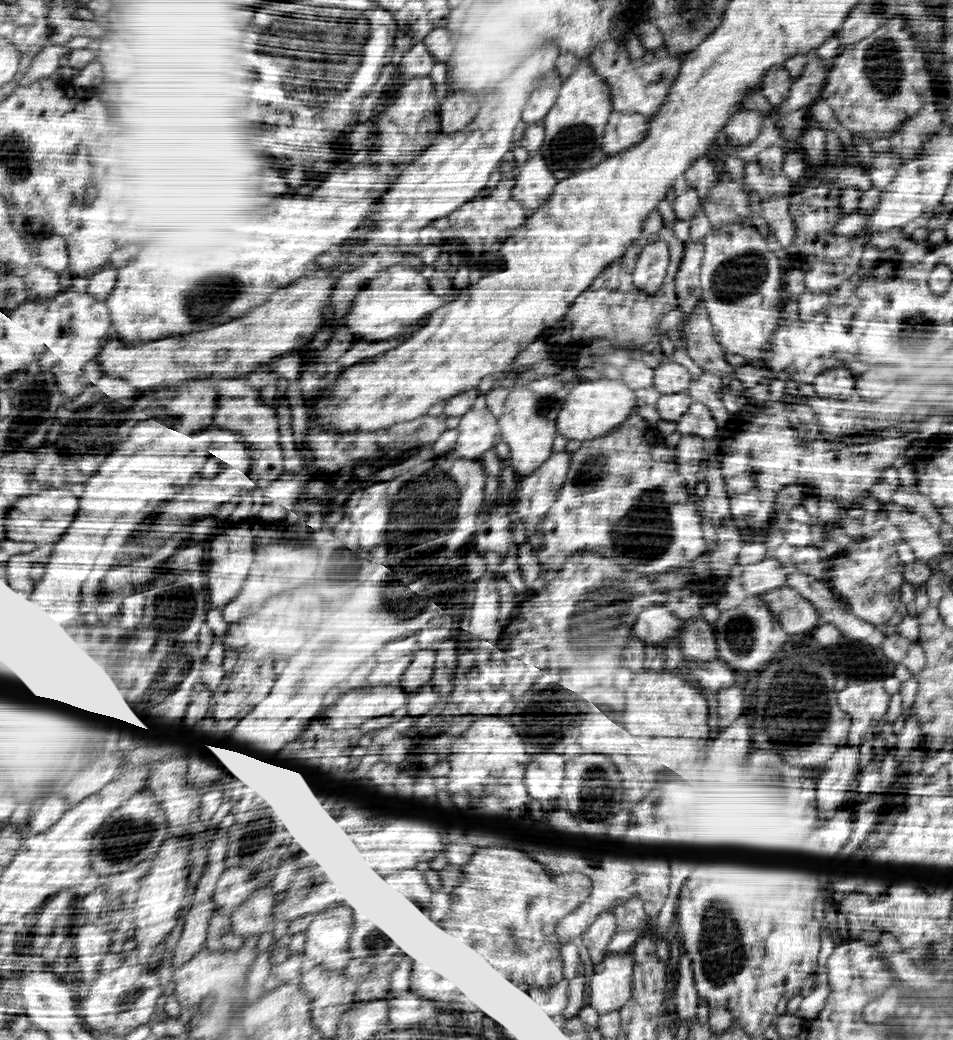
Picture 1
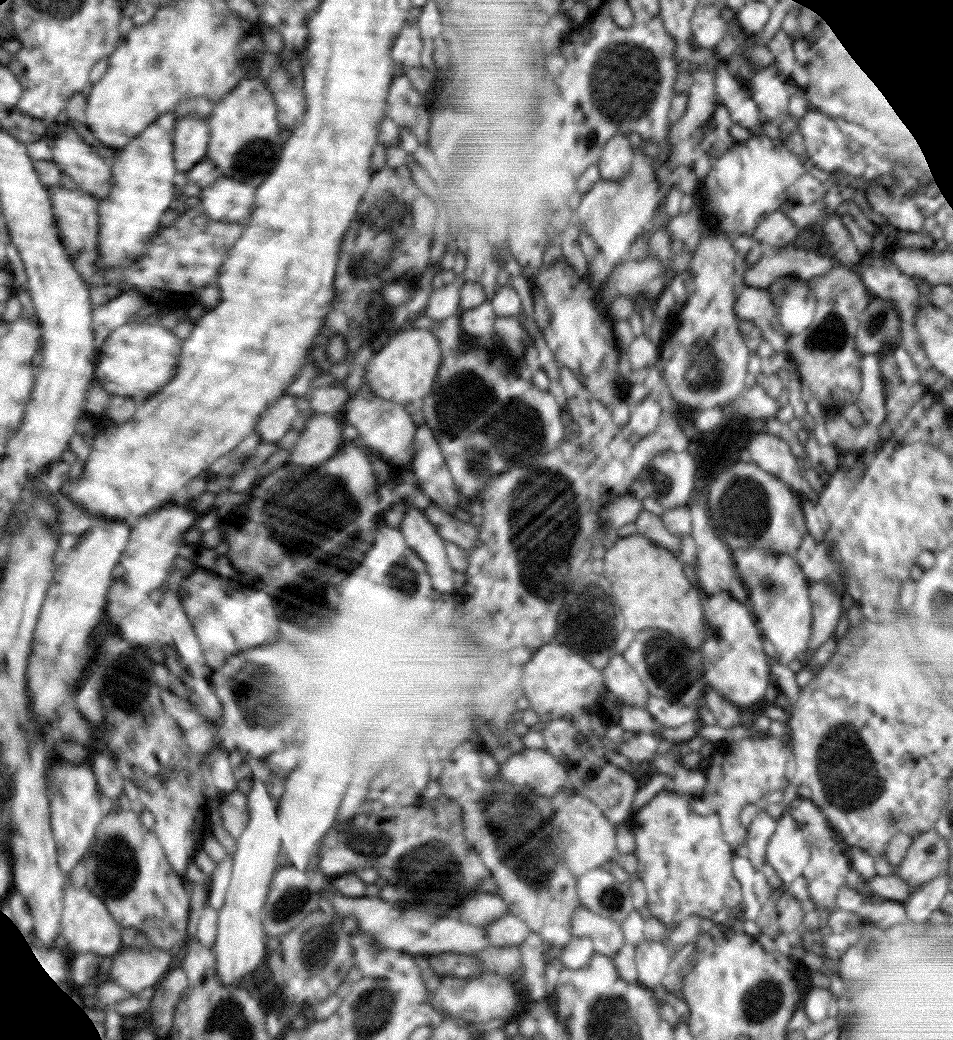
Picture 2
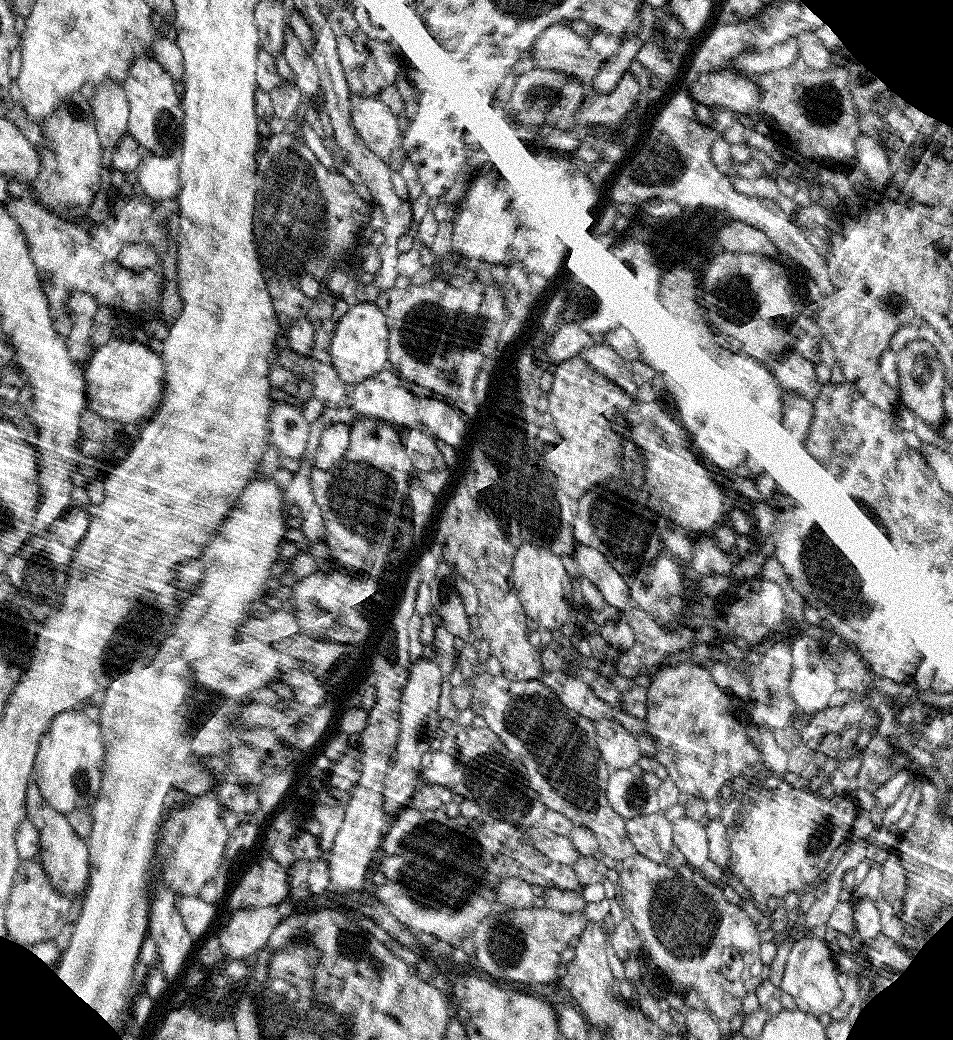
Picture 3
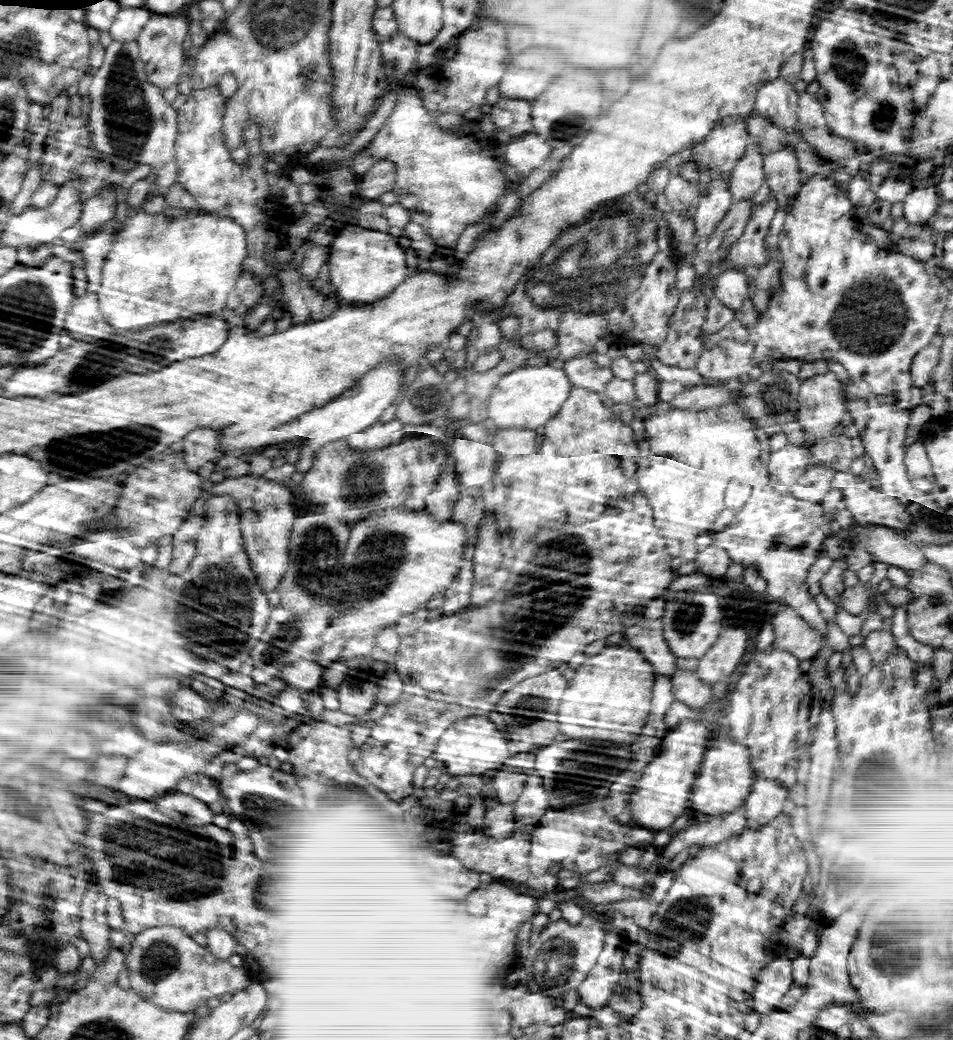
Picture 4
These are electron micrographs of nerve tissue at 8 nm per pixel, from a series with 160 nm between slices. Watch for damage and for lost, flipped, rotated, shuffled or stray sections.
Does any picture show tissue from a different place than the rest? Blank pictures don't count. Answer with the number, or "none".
none

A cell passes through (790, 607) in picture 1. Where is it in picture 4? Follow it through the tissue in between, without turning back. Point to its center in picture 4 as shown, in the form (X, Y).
(570, 589)

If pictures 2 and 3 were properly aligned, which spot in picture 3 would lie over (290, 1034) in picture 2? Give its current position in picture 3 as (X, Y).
(429, 959)

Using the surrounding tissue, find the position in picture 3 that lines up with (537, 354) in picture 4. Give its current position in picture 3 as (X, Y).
(325, 324)

